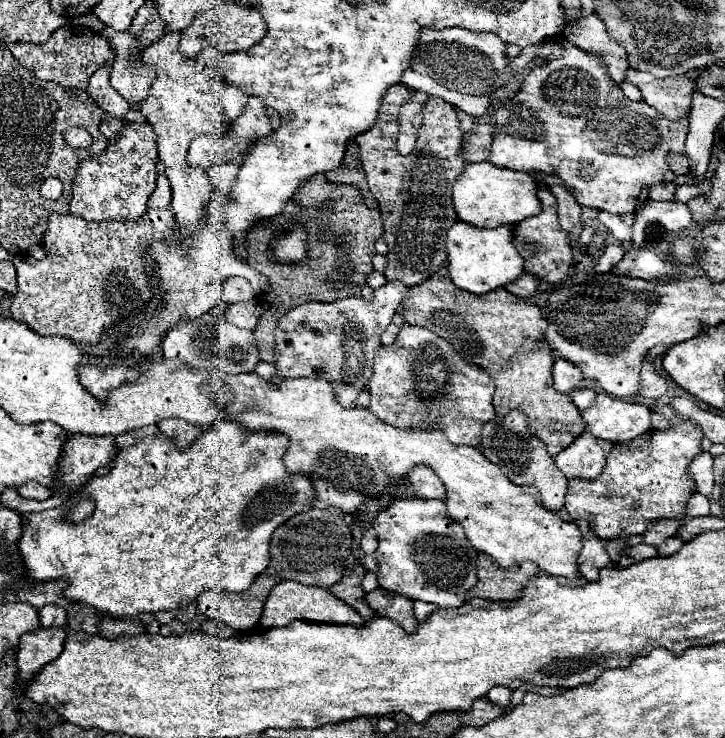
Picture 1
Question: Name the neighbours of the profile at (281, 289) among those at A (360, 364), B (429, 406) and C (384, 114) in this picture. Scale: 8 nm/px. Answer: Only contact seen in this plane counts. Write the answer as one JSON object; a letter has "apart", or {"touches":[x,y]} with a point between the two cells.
{"A":{"touches":[316,301]},"B":"apart","C":{"touches":[381,220]}}

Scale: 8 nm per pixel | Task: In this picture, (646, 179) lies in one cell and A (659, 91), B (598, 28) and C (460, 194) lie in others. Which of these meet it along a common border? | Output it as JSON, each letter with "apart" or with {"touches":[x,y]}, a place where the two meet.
{"A":{"touches":[662,113]},"B":{"touches":[596,57]},"C":{"touches":[509,168]}}

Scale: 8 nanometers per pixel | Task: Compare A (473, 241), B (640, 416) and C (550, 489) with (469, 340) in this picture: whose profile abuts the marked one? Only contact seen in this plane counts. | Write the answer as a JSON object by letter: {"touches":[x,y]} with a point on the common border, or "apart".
{"A":{"touches":[466,290]},"B":{"touches":[583,421]},"C":{"touches":[528,429]}}

